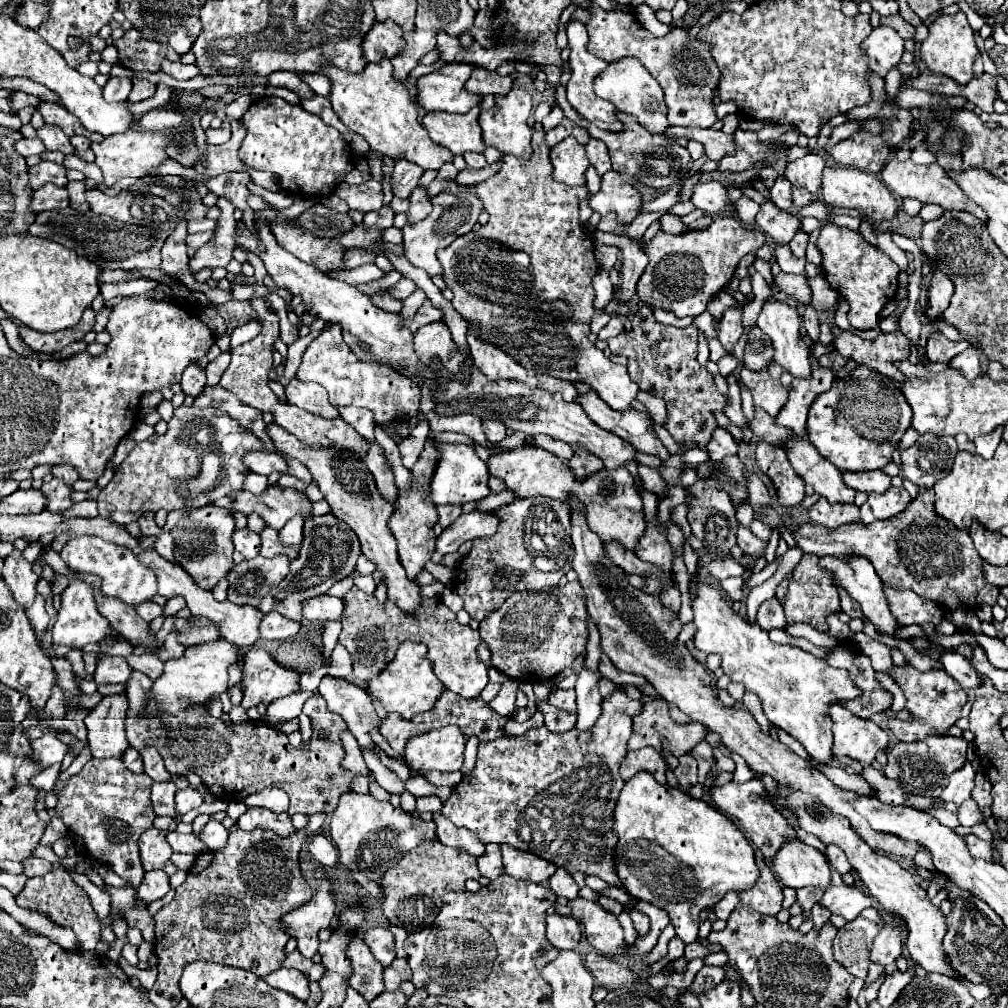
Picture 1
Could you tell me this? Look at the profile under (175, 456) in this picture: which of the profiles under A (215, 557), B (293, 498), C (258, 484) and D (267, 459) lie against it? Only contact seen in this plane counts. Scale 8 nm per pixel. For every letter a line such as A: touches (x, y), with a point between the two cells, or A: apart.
A: touches (200, 506)
B: touches (227, 494)
C: touches (244, 479)
D: touches (242, 457)

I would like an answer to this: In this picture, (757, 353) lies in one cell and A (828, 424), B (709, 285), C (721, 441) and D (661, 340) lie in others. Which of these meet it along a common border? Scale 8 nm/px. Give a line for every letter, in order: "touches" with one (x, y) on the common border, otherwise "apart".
A: apart
B: apart
C: apart
D: apart

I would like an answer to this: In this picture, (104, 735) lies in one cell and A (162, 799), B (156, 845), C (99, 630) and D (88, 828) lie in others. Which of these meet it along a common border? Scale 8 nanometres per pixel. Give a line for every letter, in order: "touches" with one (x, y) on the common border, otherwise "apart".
A: apart
B: apart
C: apart
D: touches (107, 757)

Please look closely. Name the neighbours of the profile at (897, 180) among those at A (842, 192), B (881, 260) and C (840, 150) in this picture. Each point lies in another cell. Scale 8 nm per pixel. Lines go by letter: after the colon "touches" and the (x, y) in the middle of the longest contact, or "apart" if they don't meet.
A: touches (889, 188)
B: apart
C: touches (885, 164)

